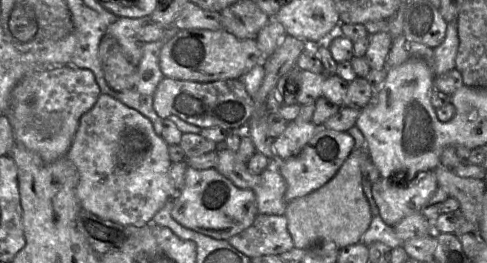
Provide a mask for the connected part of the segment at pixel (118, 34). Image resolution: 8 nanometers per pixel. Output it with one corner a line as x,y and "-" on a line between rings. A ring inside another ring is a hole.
150,16
141,18
119,17
107,28
107,34
114,37
131,63
138,67
142,57
142,44
137,39
138,31
149,23
155,23

